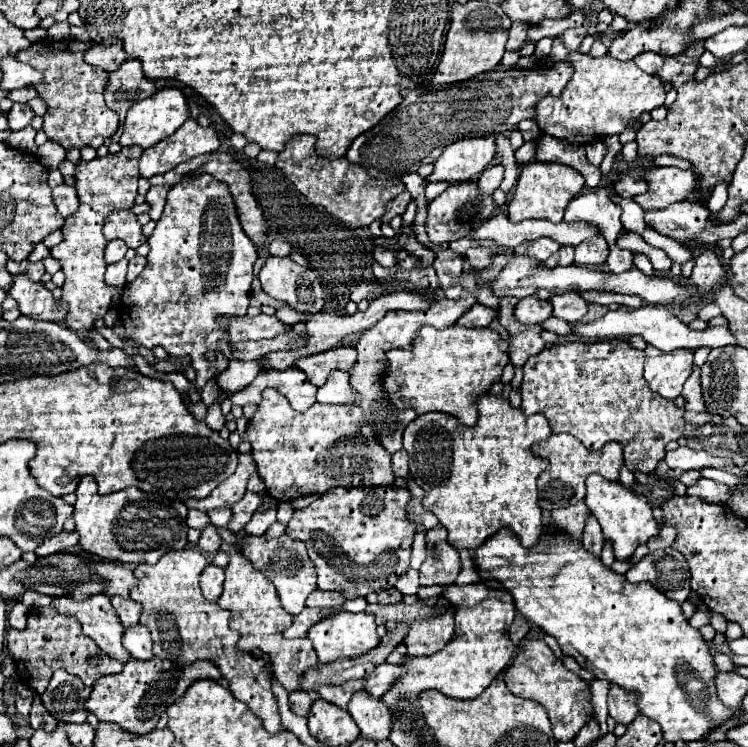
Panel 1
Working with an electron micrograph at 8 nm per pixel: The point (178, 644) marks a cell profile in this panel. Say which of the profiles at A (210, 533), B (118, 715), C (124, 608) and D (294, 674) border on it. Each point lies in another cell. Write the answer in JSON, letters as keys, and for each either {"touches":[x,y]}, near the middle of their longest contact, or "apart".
{"A":{"touches":[202,550]},"B":{"touches":[202,659]},"C":{"touches":[140,604]},"D":{"touches":[233,629]}}

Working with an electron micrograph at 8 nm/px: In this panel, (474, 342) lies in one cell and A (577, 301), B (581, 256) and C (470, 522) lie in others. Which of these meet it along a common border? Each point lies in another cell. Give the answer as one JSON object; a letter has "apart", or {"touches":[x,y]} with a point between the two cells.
{"A":"apart","B":"apart","C":{"touches":[457,416]}}

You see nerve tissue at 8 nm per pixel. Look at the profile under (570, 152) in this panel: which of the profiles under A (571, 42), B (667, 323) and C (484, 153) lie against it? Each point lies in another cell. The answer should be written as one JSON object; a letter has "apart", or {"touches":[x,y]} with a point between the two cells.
{"A":"apart","B":"apart","C":"apart"}

